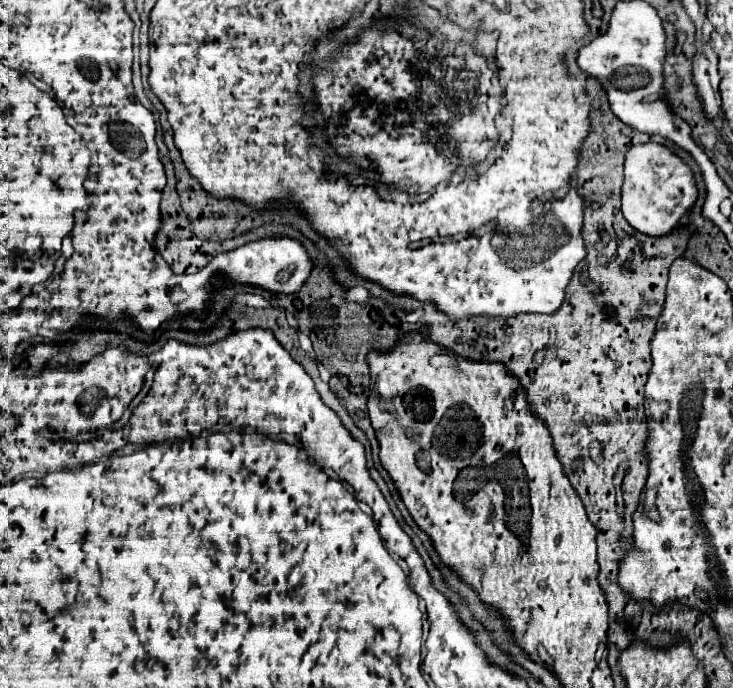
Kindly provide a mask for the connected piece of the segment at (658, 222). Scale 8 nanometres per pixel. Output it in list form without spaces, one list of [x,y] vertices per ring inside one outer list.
[[[643,143],[629,149],[625,157],[623,183],[623,215],[631,227],[647,235],[665,235],[679,225],[679,219],[691,209],[697,199],[697,187],[689,167],[677,159],[667,147]]]

